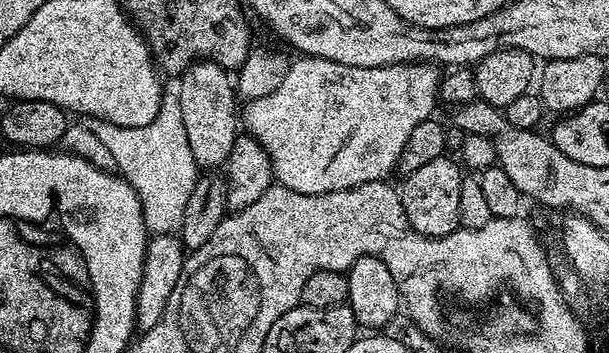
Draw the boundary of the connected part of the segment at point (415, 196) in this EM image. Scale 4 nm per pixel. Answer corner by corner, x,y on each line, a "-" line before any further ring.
440,156
429,160
429,164
421,164
417,172
406,175
402,179
403,186
398,187
401,208
405,208
409,224
427,238
444,238
460,229
461,184
465,174
455,158
453,160
447,157

